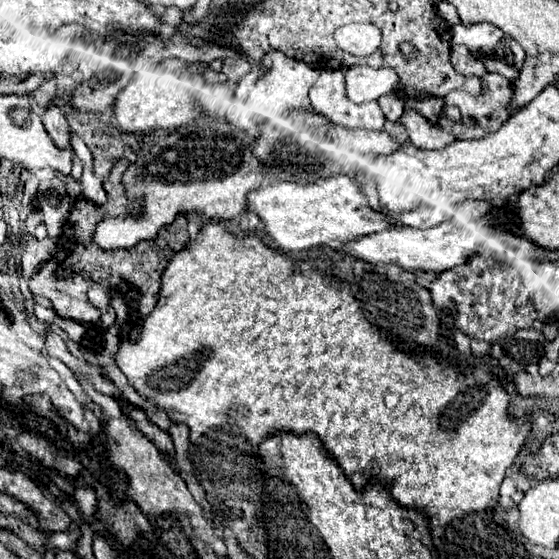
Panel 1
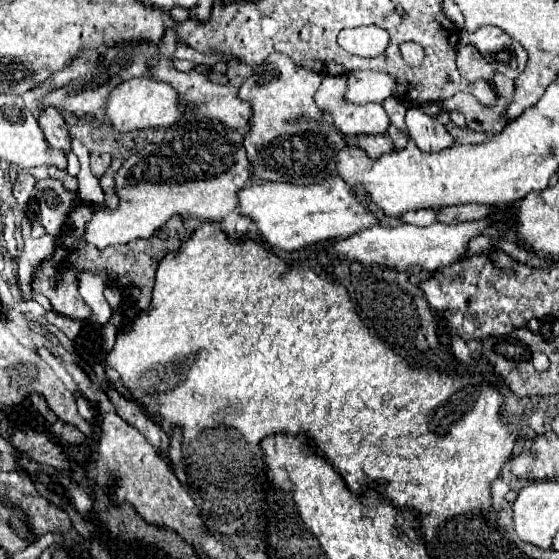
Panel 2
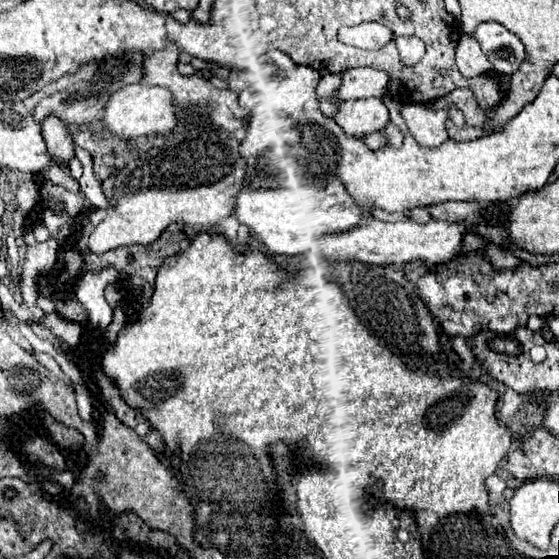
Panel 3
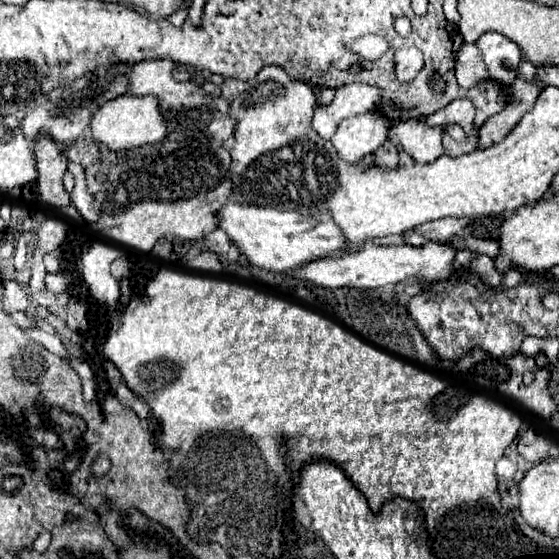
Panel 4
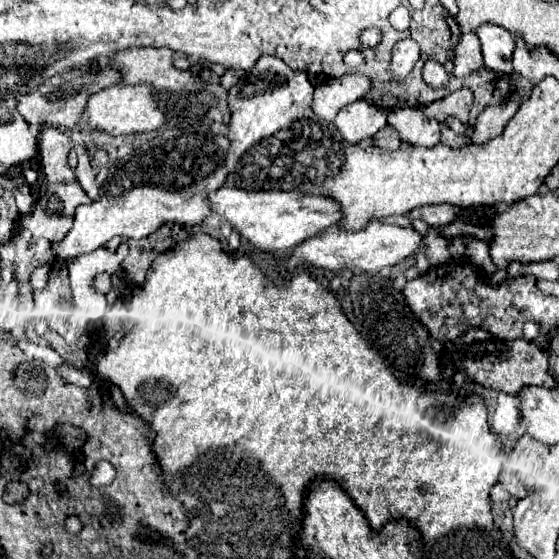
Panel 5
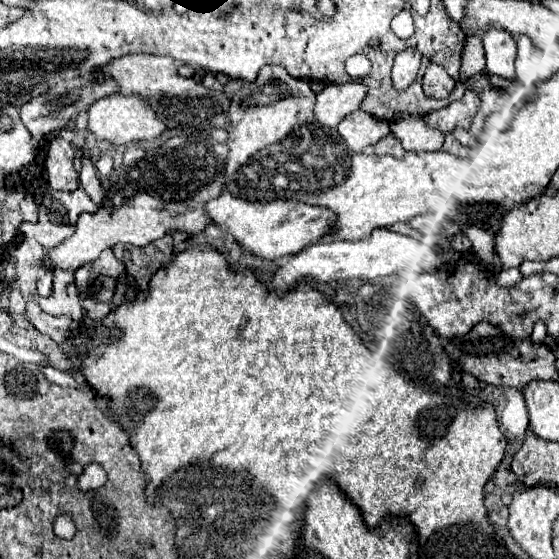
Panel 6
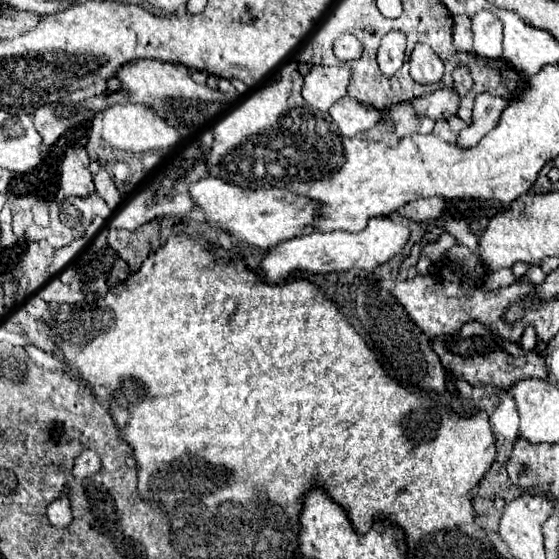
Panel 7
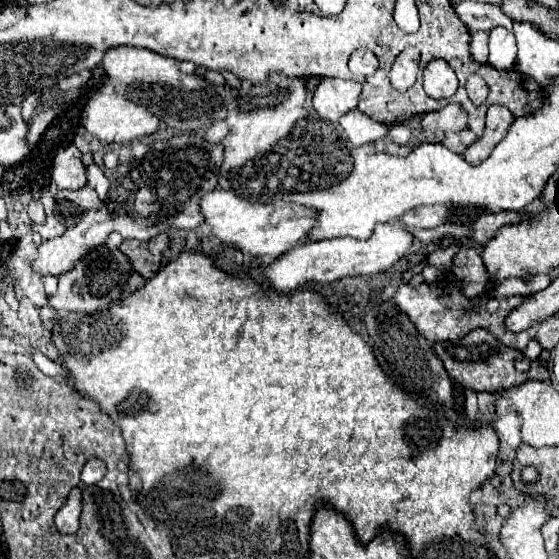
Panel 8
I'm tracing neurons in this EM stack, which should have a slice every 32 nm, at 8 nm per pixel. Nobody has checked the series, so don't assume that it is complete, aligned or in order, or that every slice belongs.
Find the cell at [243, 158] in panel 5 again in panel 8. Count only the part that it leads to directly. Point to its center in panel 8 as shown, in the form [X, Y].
[278, 148]

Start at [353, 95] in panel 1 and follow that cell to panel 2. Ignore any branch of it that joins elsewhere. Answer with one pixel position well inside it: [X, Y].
[365, 87]

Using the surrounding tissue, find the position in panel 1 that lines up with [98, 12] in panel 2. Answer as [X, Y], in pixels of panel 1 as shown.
[94, 10]

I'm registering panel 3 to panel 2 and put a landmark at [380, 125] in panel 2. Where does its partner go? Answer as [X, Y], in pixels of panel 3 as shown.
[379, 121]

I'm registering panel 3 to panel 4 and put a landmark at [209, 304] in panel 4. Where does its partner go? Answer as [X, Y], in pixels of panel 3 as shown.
[202, 325]

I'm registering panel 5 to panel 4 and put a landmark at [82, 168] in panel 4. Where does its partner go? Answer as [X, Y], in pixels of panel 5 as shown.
[84, 149]

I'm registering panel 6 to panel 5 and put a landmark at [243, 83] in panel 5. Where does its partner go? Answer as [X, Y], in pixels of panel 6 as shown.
[246, 90]

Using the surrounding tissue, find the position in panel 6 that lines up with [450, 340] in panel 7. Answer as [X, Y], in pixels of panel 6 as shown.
[459, 341]

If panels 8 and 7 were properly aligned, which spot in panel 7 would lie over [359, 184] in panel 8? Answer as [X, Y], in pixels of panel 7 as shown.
[351, 177]

